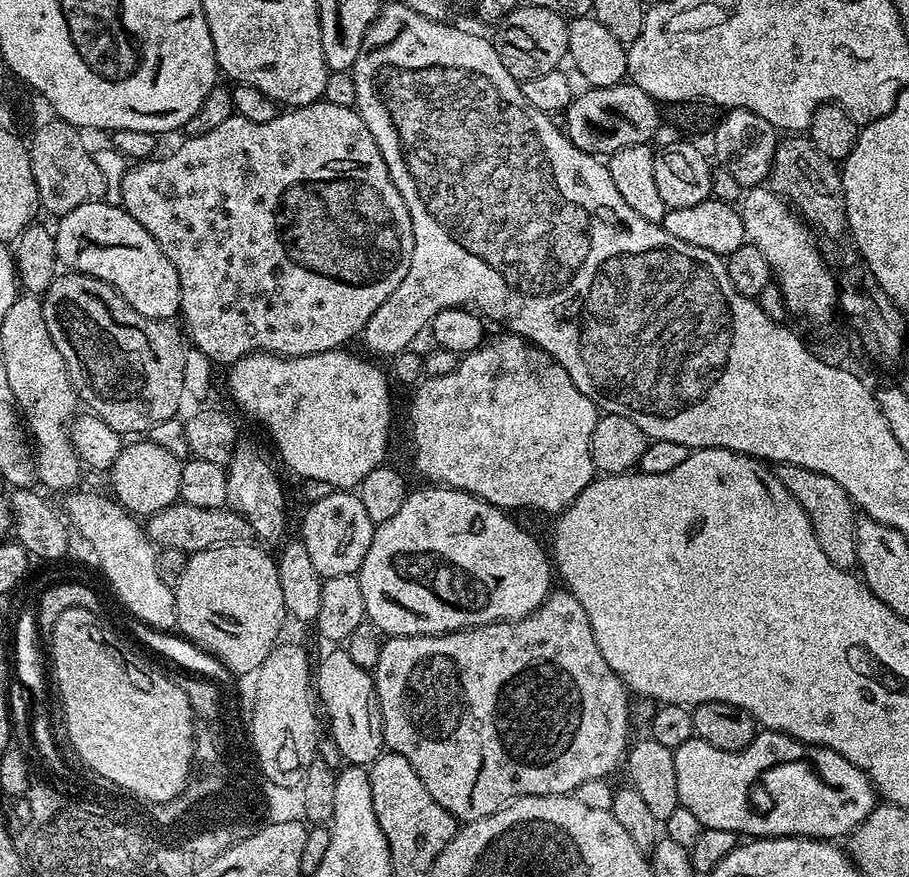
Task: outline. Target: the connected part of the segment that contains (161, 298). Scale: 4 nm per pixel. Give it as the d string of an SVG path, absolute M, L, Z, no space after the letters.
M92 200L89 204L70 210L65 216L59 217L57 228L54 228L56 238L56 258L65 269L81 272L87 276L98 278L104 284L110 285L120 293L122 298L138 314L151 320L171 321L180 311L180 283L178 270L170 266L170 258L162 254L158 242L150 238L150 234L120 204L109 204L104 200Z

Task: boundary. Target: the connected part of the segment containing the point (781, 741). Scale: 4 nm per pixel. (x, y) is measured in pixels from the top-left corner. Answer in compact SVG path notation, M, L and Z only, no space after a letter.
M757 731L755 738L750 742L750 746L746 746L743 752L718 750L718 746L710 746L710 742L702 742L695 738L690 742L682 742L682 746L678 746L674 750L674 774L678 777L680 807L690 810L690 814L694 814L694 818L698 818L698 822L702 822L705 828L730 830L740 838L804 836L808 840L836 842L839 841L839 836L844 838L855 832L856 827L876 809L878 803L878 793L872 787L872 781L868 779L866 773L858 770L858 766L854 766L854 762L842 758L834 750L830 750L829 748L820 748L817 744L803 744L801 740L795 740L793 736L788 736L785 732Z

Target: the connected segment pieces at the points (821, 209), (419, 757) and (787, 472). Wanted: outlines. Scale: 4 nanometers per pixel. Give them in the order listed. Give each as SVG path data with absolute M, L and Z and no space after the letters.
M788 134L777 143L772 172L767 183L772 191L783 196L817 233L825 232L830 239L836 240L840 235L845 235L848 226L840 173L835 161L825 158L807 137Z
M567 590L548 593L537 612L531 612L525 620L510 620L503 624L483 624L477 628L463 628L460 632L443 632L441 636L389 636L378 654L378 666L374 670L376 693L382 710L382 730L387 751L396 752L422 778L430 798L438 802L457 822L486 818L499 808L524 796L566 796L575 793L578 786L591 780L611 777L616 767L621 767L630 747L628 722L630 723L630 693L623 682L610 670L598 642L594 642L594 630L582 602Z
M777 464L774 471L782 486L786 486L786 490L790 490L794 498L798 498L798 506L806 510L814 526L818 546L826 550L826 558L830 558L830 562L834 562L834 566L839 568L855 569L858 564L858 542L856 541L858 509L846 494L846 490L842 490L842 486L834 482L834 478L826 478L826 474L806 470L806 466Z

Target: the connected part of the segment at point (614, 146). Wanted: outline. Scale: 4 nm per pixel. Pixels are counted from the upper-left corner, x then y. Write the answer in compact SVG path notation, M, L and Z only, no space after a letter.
M625 82L605 88L583 89L584 93L573 95L572 103L563 113L563 131L578 150L589 152L597 158L607 158L626 146L649 143L655 130L662 123L657 101L646 94L637 84Z

